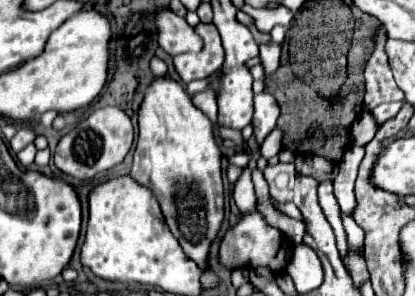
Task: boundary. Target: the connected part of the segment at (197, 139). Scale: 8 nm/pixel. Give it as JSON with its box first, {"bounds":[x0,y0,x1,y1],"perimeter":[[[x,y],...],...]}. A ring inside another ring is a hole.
{"bounds":[130,75,224,269],"perimeter":[[[168,75],[154,77],[138,109],[138,143],[134,149],[130,177],[136,183],[148,187],[156,195],[170,231],[180,241],[184,253],[192,261],[196,261],[200,269],[206,267],[210,241],[216,237],[224,217],[224,189],[222,189],[220,159],[222,159],[222,151],[214,141],[214,125],[190,101],[190,95],[186,93],[184,85],[176,83]],[[184,177],[188,177],[188,181],[192,181],[192,185],[196,185],[196,189],[204,193],[204,209],[208,209],[208,229],[204,229],[200,241],[190,241],[188,237],[184,237],[184,233],[176,229],[176,217],[172,217],[172,201],[176,201],[172,193],[176,193],[176,181],[182,181]]]}

